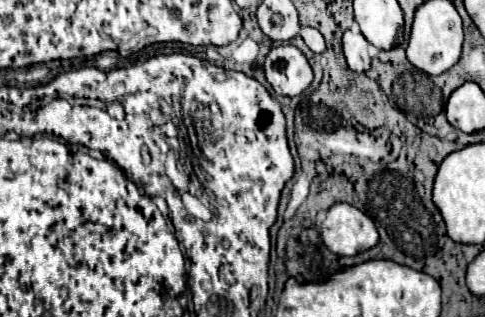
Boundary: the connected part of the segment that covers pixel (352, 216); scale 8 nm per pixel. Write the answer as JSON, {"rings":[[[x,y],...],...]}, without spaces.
{"rings":[[[335,203],[323,223],[319,223],[319,237],[337,255],[355,255],[379,243],[379,233],[371,217],[349,203]]]}

